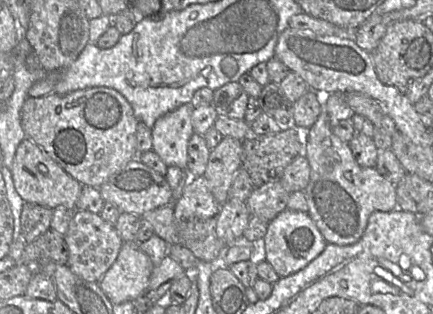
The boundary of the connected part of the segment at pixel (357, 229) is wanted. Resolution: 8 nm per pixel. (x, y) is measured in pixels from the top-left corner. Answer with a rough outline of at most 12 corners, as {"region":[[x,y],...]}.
{"region":[[323,108],[303,131],[302,191],[327,243],[354,244],[396,186],[356,162]]}

